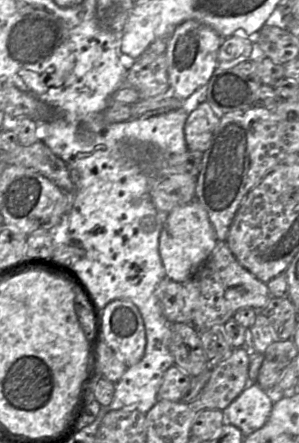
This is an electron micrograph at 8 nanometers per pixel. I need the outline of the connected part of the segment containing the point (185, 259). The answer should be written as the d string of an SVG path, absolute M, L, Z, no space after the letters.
M196 200L175 207L167 214L159 238L159 253L166 277L178 283L185 283L210 257L216 243L208 215Z

